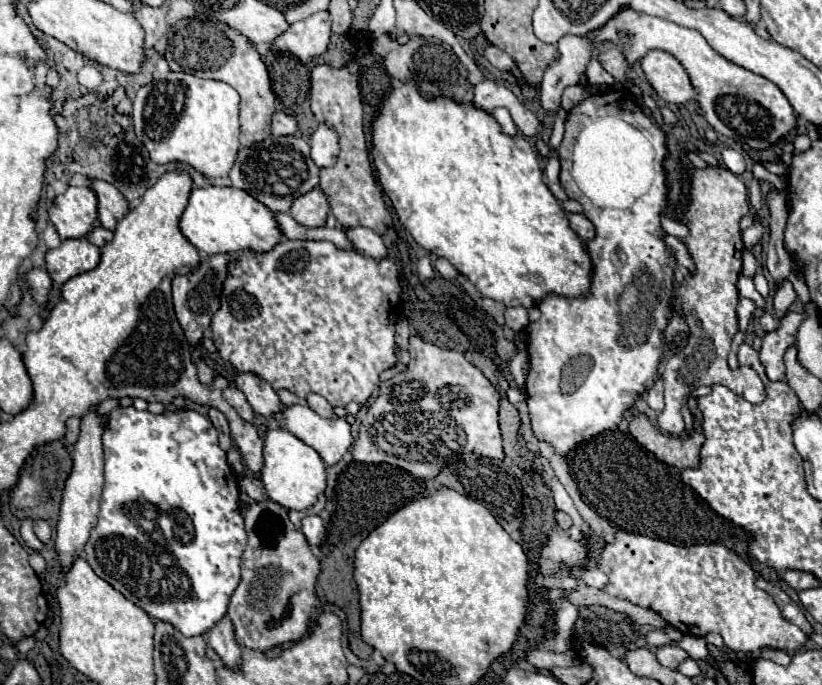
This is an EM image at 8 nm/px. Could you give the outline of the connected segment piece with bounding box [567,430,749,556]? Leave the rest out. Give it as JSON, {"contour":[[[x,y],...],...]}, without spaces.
{"contour":[[[621,430],[597,434],[569,452],[567,464],[579,486],[583,502],[613,526],[673,544],[721,544],[741,556],[747,556],[747,532],[709,508],[709,504],[681,480],[681,472],[677,468],[657,460],[631,434]]]}

